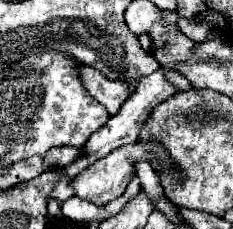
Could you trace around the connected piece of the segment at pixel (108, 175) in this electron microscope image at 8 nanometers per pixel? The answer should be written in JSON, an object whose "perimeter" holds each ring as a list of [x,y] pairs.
{"perimeter":[[[152,138],[148,142],[134,142],[134,144],[126,144],[126,146],[120,146],[120,148],[112,150],[110,154],[106,154],[98,162],[94,162],[94,166],[90,166],[82,174],[78,174],[72,180],[72,188],[74,188],[74,192],[76,192],[78,198],[90,200],[94,204],[106,204],[106,202],[118,198],[126,190],[128,182],[136,176],[136,162],[138,160],[148,160],[150,162],[152,158],[156,158],[164,166],[166,174],[173,174],[174,178],[180,180],[180,182],[184,180],[184,172],[172,164],[170,152],[162,146],[162,142],[158,142],[158,140]]]}

